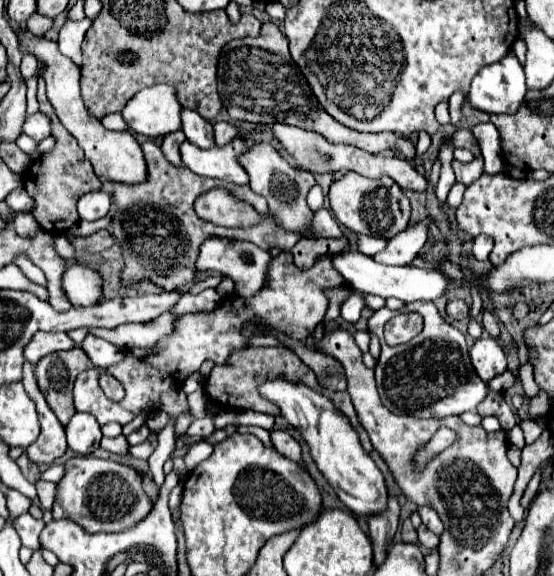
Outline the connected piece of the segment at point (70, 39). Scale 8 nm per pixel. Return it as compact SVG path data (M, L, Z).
M85 18L81 22L65 22L65 26L59 32L59 50L61 54L69 56L75 64L81 64L81 42L85 32L89 30L91 22Z

